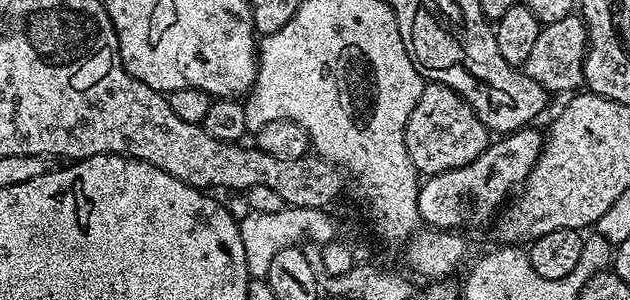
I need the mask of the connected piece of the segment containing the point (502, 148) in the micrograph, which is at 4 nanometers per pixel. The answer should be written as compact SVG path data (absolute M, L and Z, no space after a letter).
M523 127L516 133L491 140L472 163L447 173L427 176L418 191L421 220L439 231L458 231L461 225L482 225L486 220L490 221L529 178L542 155L543 144L543 134L538 134L534 127Z

